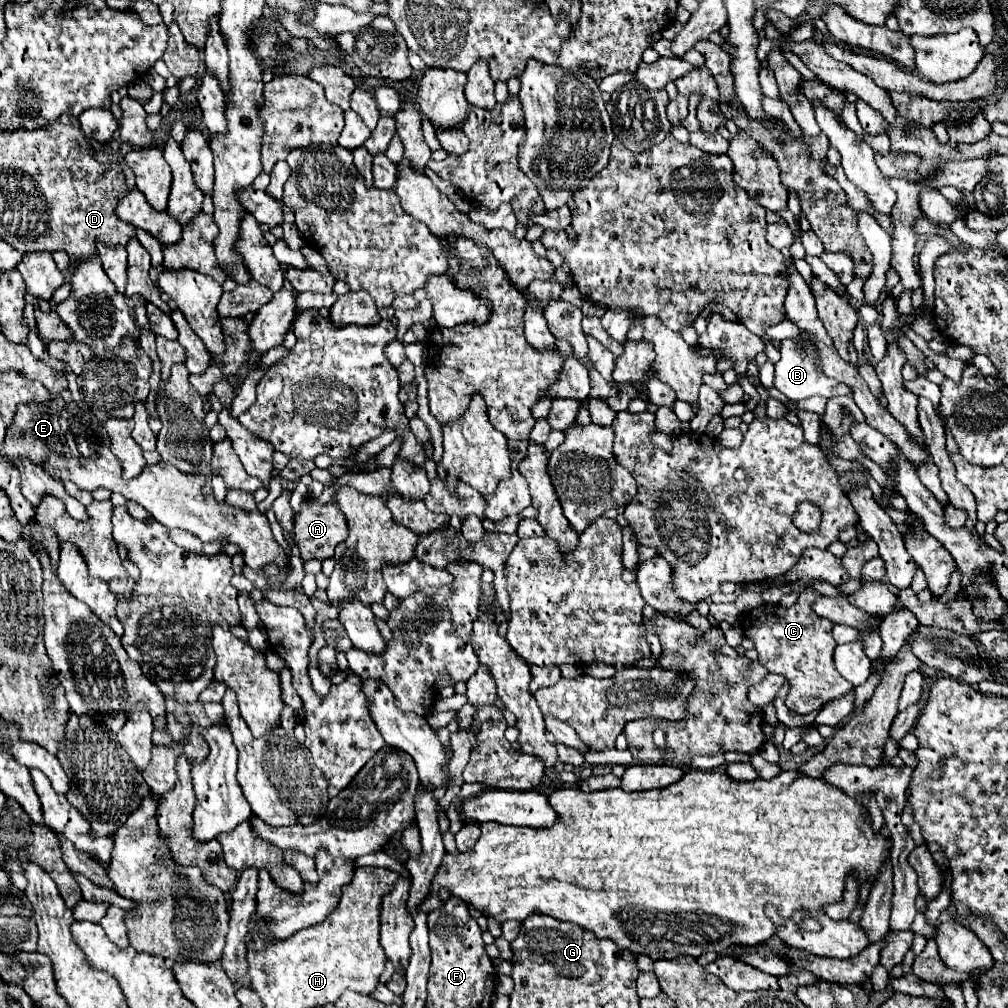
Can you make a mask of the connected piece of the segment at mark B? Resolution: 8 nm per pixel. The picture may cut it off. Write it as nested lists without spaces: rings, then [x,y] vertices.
[[[802,336],[806,342],[806,354],[800,354],[790,340],[782,340],[780,354],[782,358],[776,364],[776,376],[774,376],[774,386],[788,398],[788,400],[806,400],[810,396],[824,396],[824,398],[834,398],[842,394],[850,394],[850,388],[846,384],[836,382],[834,378],[828,378],[820,372],[820,366],[814,362],[814,348],[810,336]]]

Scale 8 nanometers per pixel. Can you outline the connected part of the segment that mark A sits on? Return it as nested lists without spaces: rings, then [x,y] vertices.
[[[306,496],[294,522],[296,544],[304,560],[326,560],[334,556],[334,548],[346,540],[346,518],[338,512],[338,504],[328,500],[326,504]]]

